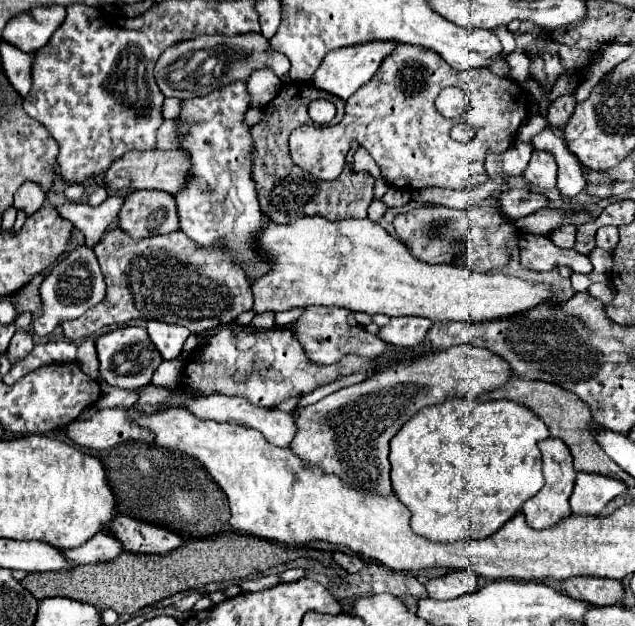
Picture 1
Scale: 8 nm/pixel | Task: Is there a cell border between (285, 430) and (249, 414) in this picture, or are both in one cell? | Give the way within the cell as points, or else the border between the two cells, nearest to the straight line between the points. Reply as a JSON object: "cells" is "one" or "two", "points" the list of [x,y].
{"cells":"one","points":[[267,427]]}

